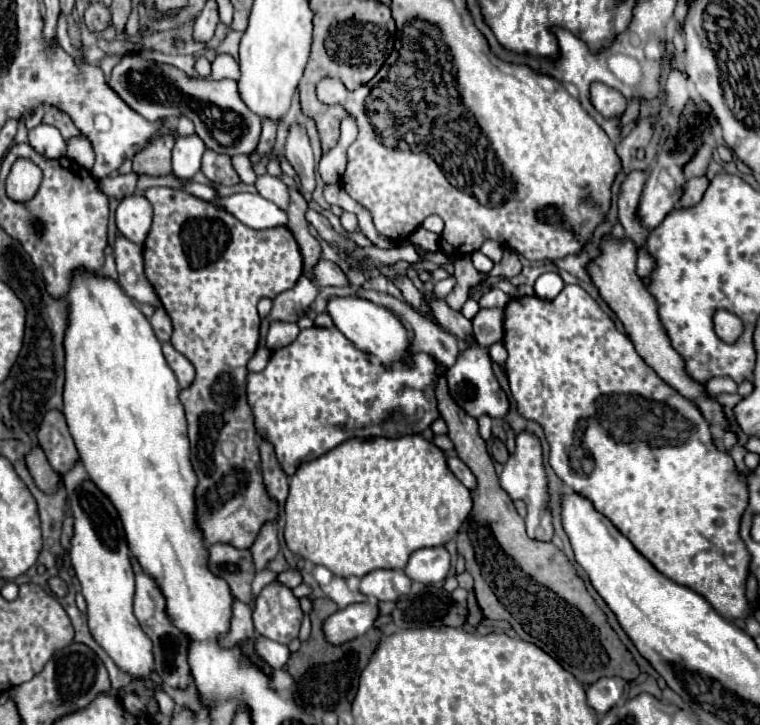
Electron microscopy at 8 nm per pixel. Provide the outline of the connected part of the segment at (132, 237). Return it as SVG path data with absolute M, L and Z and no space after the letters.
M129 195L125 197L117 211L117 229L121 235L125 235L131 243L143 247L147 233L151 229L151 219L153 219L153 207L143 195Z

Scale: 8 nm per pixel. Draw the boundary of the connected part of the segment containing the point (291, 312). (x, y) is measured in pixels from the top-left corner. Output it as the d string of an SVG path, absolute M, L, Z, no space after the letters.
M301 277L297 281L297 285L289 291L279 293L273 299L273 311L269 313L267 319L263 319L261 325L261 335L265 335L267 331L267 323L271 319L279 319L279 321L299 321L303 317L303 313L307 311L307 307L315 301L315 297L319 295L319 287L309 279L309 277Z

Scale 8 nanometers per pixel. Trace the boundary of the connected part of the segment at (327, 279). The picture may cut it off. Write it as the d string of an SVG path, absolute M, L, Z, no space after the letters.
M317 261L313 267L311 267L311 275L313 275L313 281L317 281L317 285L337 285L337 287L343 287L347 283L347 277L343 271L339 271L339 267L331 261Z

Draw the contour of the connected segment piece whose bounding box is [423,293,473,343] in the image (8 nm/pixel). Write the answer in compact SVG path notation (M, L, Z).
M423 293L425 301L431 307L433 319L447 329L449 333L453 333L457 339L463 339L467 343L473 343L473 329L471 329L471 321L463 317L463 313L457 313L453 309L447 307L445 301L431 301L431 293Z

